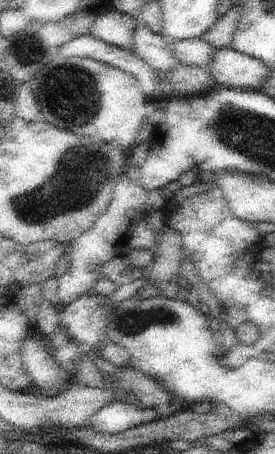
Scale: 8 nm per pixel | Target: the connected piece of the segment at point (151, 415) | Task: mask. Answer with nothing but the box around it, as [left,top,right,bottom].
[92,401,158,433]

